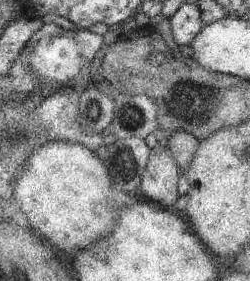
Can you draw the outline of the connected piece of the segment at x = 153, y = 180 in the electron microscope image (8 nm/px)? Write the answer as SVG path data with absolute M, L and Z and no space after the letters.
M158 144L151 149L149 162L141 177L140 191L154 204L174 210L173 205L181 196L178 189L181 175L169 148Z

